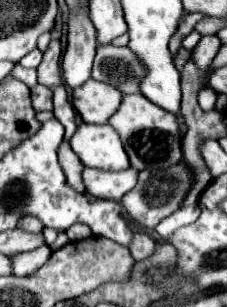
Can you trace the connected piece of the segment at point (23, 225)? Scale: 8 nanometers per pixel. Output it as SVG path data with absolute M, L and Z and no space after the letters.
M24 217L24 219L20 219L20 225L18 225L22 231L28 231L28 233L34 233L34 235L42 235L42 231L44 231L44 225L36 219L36 217Z

